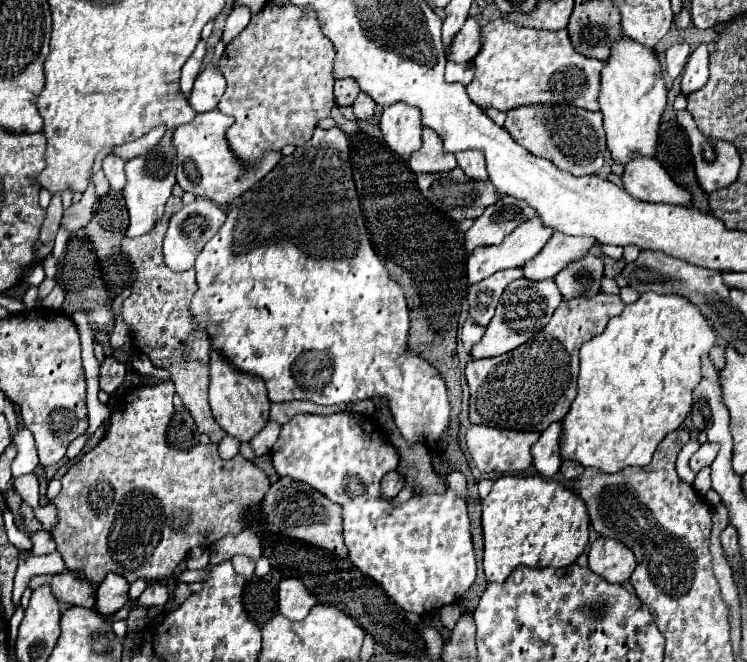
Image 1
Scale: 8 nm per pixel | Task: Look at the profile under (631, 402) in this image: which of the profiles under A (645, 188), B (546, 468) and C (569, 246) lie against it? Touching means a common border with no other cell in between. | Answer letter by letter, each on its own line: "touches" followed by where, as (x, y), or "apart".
A: apart
B: touches (559, 441)
C: apart

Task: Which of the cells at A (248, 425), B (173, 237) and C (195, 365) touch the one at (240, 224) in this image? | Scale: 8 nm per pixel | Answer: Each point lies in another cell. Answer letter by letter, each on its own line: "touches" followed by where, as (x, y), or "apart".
A: touches (244, 372)
B: touches (211, 238)
C: touches (191, 316)

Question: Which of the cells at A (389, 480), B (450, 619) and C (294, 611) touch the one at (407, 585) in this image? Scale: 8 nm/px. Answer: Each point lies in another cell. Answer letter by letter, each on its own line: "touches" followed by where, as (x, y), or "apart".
A: touches (380, 485)
B: touches (446, 605)
C: apart

